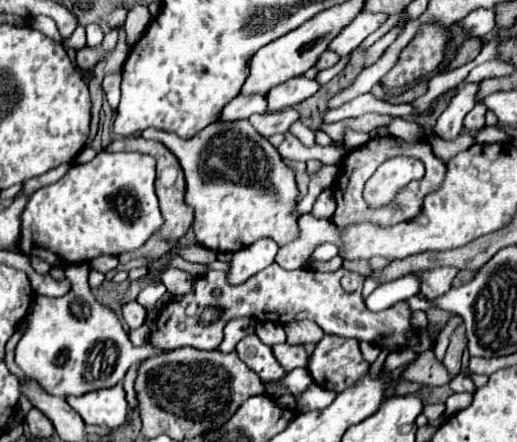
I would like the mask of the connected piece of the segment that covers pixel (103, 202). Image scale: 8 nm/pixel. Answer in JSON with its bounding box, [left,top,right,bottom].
[19,152,163,266]

